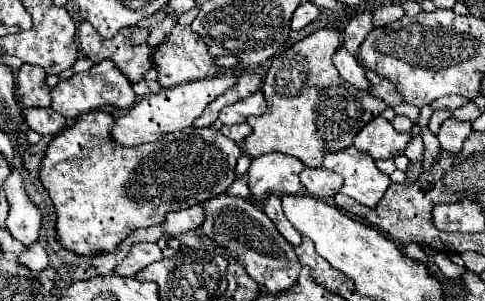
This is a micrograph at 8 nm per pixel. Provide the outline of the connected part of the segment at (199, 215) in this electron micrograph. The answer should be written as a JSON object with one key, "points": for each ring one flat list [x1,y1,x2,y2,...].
{"points":[[191,206,187,210,179,210,179,212,171,212,167,214,165,222,161,224,163,228,163,236,159,238,159,246,165,248,169,244,171,238,185,234,185,232,193,232,201,226,203,222,203,208,201,206]]}

